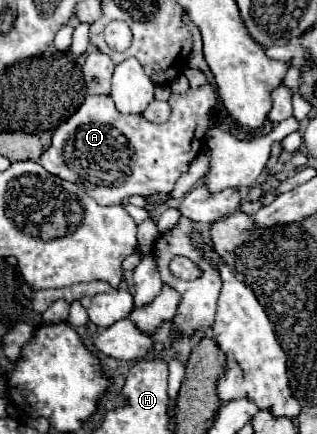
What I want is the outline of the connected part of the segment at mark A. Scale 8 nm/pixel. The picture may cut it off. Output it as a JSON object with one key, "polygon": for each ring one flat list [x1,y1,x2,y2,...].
{"polygon":[[212,84,190,88,184,94,172,94,170,96,170,108,172,108,170,120,164,124,152,124,144,120,142,114,136,114,136,116,120,114,110,96,86,96,76,116,72,116,72,120,66,120,64,124,60,124,60,128,56,128,56,132,52,134,52,144,40,156,38,164,62,180,80,184,88,192,88,196,92,196,102,206,122,204,134,194,140,194,140,196,150,196,156,192,170,194,180,174,188,170,188,164,202,150,202,140,208,128,212,128,214,124,216,100,218,96]]}

